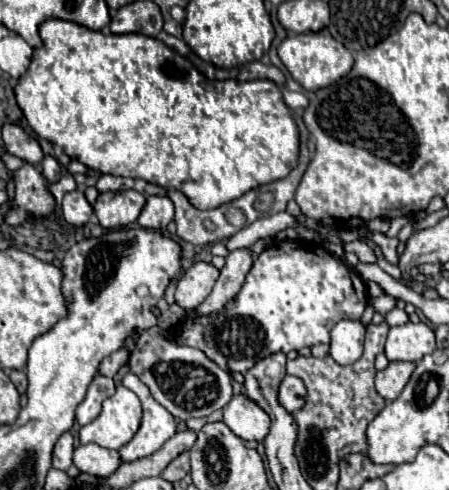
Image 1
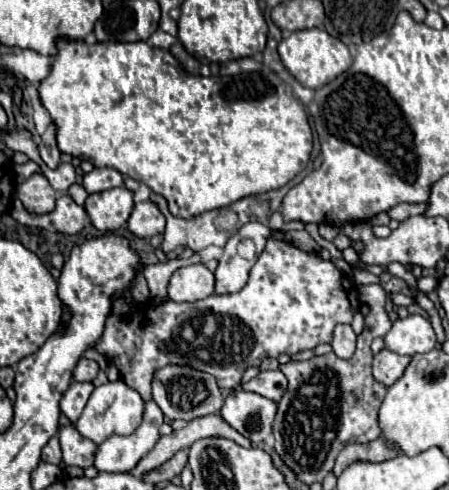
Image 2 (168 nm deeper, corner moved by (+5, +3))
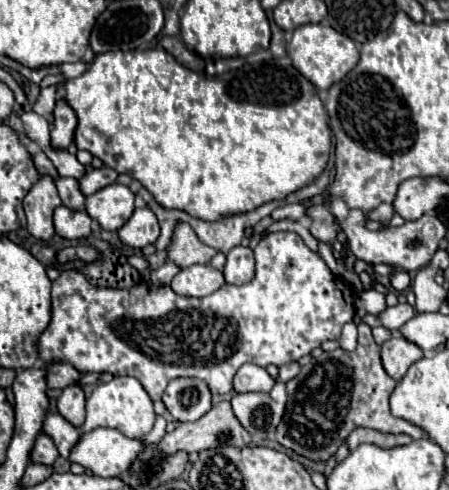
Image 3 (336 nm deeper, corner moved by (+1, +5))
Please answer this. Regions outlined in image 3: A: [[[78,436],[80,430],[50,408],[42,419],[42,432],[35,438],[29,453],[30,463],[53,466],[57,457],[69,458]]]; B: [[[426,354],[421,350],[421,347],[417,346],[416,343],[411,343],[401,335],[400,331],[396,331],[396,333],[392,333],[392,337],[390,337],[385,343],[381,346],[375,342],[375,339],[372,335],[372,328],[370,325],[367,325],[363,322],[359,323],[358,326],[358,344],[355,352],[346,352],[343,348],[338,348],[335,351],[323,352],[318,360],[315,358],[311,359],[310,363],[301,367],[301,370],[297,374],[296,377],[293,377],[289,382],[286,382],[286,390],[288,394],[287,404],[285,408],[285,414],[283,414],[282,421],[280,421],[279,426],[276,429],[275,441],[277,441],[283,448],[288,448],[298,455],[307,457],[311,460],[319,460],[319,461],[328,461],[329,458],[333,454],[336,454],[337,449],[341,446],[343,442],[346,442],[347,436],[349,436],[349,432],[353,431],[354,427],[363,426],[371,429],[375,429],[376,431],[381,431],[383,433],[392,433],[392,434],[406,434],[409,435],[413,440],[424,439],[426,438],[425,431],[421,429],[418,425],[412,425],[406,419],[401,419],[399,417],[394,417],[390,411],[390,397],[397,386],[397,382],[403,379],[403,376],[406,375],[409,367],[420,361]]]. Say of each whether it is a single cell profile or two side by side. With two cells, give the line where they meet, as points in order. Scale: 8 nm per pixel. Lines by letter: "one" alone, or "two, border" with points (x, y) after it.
A: two, border (41, 432), (44, 432), (51, 439), (59, 455)
B: two, border (380, 346), (379, 356), (381, 364), (384, 370), (397, 381)

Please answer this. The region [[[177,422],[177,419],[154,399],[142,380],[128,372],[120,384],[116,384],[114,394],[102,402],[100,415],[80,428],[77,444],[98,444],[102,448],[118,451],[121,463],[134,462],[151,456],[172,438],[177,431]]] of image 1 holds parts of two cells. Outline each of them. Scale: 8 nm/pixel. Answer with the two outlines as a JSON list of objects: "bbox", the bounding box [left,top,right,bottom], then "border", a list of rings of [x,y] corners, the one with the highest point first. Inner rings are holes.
[{"bbox":[117,372,178,463],"border":[[[128,372],[120,384],[138,396],[143,408],[138,432],[117,450],[121,463],[127,463],[154,454],[176,434],[178,421],[154,399],[150,389],[132,372]]]},{"bbox":[77,384,142,451],"border":[[[116,384],[114,394],[102,402],[100,415],[80,428],[77,444],[94,443],[117,451],[138,432],[142,415],[142,403],[138,396],[123,385]]]}]

